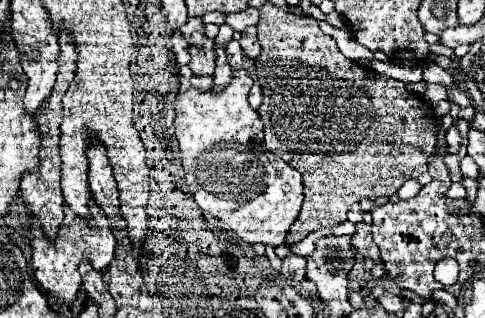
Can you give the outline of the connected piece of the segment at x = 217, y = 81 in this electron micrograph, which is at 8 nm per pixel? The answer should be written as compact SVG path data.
M217 53L217 67L215 67L215 73L213 73L211 91L223 91L231 81L231 73L233 73L233 69L229 67L225 53Z

